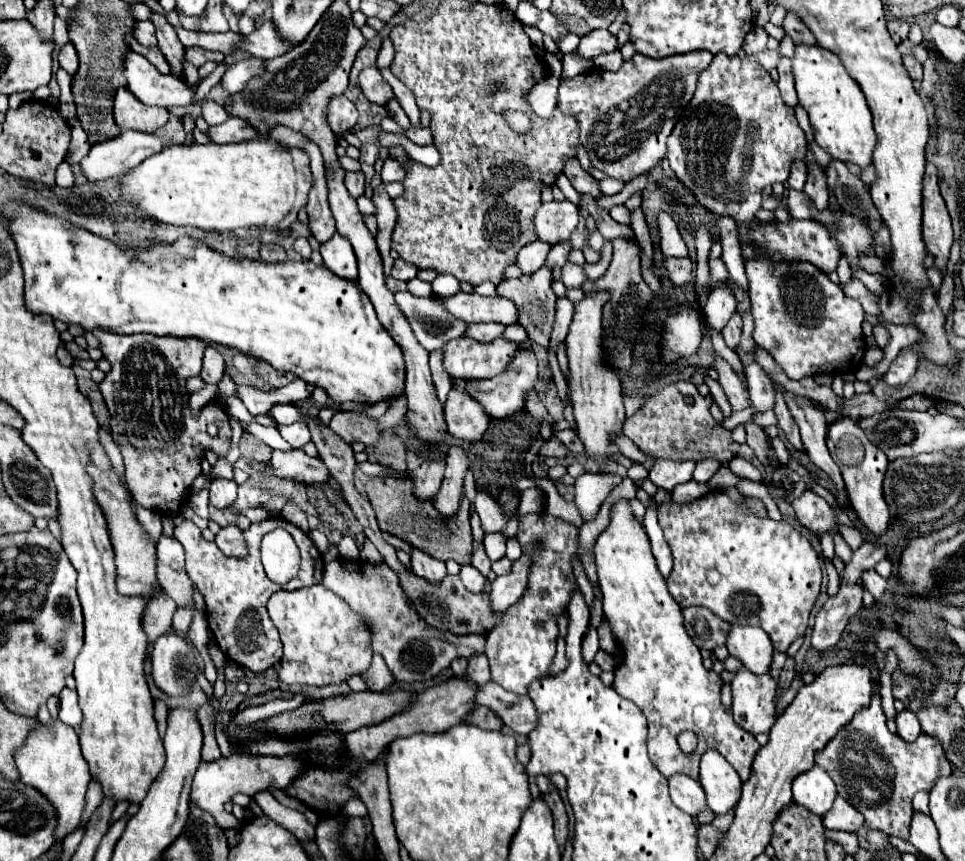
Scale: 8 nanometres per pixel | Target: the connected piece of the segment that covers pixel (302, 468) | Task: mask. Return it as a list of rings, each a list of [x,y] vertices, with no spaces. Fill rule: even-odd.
[[[292,449],[288,453],[274,451],[270,467],[264,471],[264,477],[280,477],[296,483],[328,483],[330,473],[324,467],[322,459],[312,459],[302,449]]]

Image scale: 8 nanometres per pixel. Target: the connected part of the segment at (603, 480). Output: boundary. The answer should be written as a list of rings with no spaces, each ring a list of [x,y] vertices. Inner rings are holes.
[[[584,473],[576,479],[576,497],[574,503],[578,505],[582,519],[590,521],[602,501],[610,495],[610,491],[622,483],[622,477],[618,473],[610,473],[610,475],[598,475],[598,473]]]

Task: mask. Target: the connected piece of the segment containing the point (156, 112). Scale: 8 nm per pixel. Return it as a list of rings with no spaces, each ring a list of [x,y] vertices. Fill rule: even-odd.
[[[126,87],[116,91],[114,99],[114,119],[122,131],[142,131],[156,133],[168,121],[168,111],[164,107],[150,107],[140,103]]]

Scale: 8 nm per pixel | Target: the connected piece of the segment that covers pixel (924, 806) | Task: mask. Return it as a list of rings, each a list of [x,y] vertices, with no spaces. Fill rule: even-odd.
[[[926,791],[916,793],[912,799],[912,806],[914,811],[929,815],[929,793]]]

